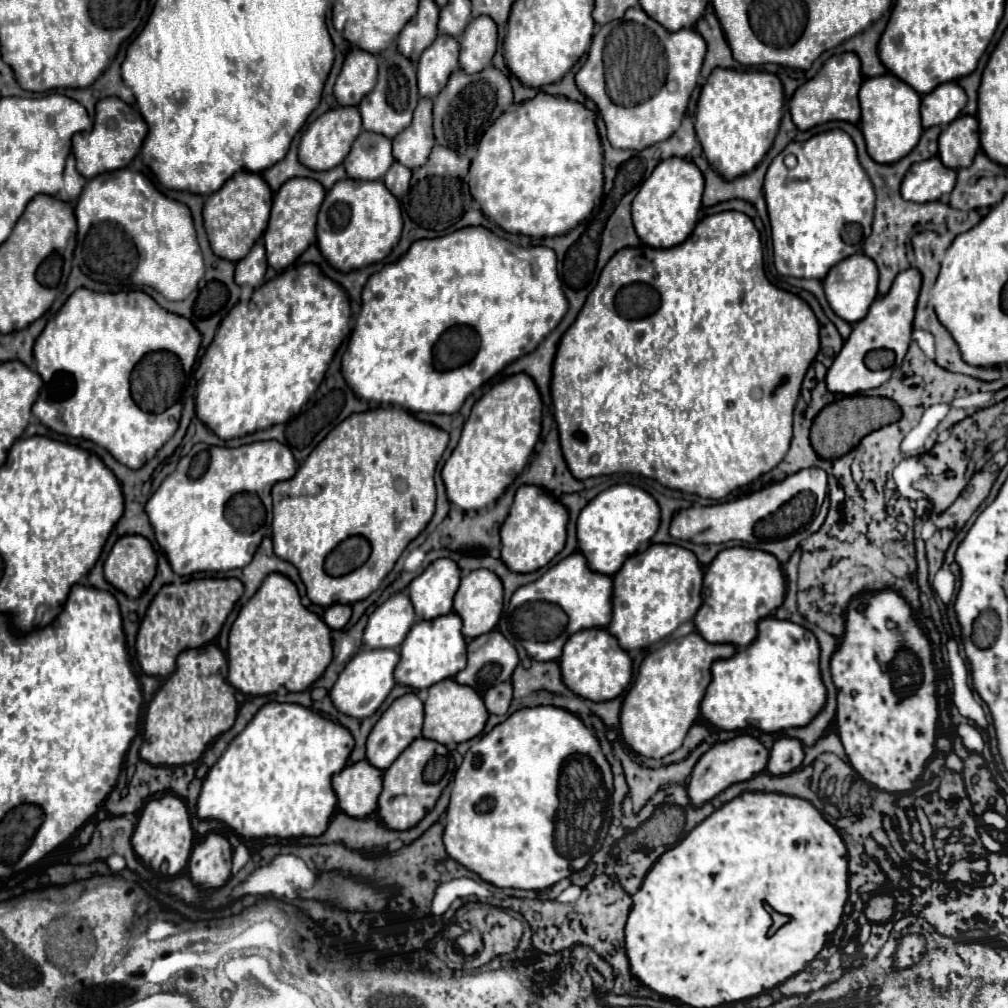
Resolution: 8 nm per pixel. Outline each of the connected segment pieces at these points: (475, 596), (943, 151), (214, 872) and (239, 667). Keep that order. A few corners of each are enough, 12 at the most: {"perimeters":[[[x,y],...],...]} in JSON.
{"perimeters":[[[463,575],[453,611],[467,639],[493,631],[503,611],[501,579]],[[961,115],[939,135],[939,159],[969,167],[979,151],[977,119]],[[203,835],[187,869],[193,883],[221,887],[231,877],[229,841]],[[281,573],[229,633],[227,681],[247,695],[305,691],[331,629]]]}

